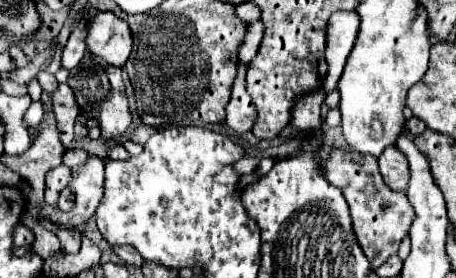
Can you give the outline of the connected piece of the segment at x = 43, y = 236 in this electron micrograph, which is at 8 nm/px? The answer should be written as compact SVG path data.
M25 209L21 224L31 229L34 235L36 235L36 241L34 241L34 245L32 245L32 251L36 251L42 259L48 259L50 255L54 255L54 253L60 251L60 241L58 241L58 237L56 237L52 231L48 231L46 227L36 225L29 209Z

